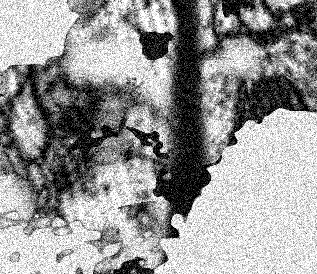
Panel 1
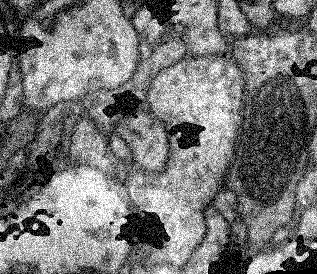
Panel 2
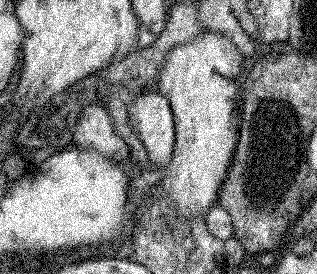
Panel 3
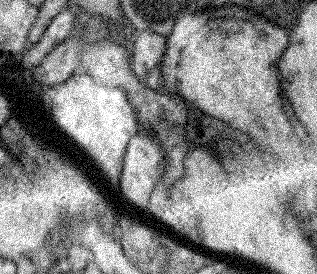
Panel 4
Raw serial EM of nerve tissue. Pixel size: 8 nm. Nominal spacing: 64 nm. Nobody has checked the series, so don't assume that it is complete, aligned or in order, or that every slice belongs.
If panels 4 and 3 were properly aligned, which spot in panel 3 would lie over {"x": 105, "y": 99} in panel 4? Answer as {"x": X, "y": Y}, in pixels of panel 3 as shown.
{"x": 191, "y": 58}

